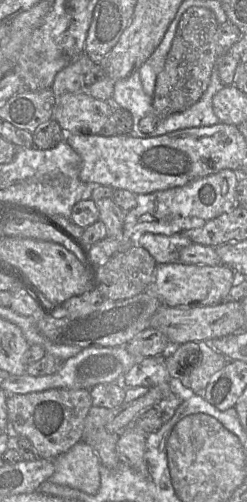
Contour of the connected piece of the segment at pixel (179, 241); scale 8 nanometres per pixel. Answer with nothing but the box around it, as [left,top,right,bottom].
[135,233,192,265]

